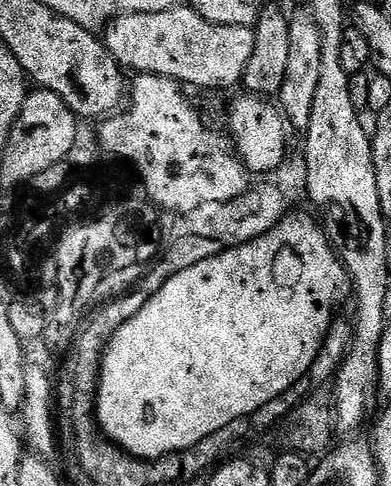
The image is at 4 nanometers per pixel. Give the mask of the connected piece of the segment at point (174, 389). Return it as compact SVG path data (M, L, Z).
M290 217L279 221L277 227L249 243L224 248L215 257L207 257L199 265L173 274L159 293L141 307L140 313L116 331L102 356L97 394L97 425L102 436L112 445L118 445L131 456L142 458L145 462L156 461L168 455L182 455L207 436L229 427L234 421L254 418L266 404L276 400L308 376L306 373L314 367L315 360L323 349L323 340L331 329L335 308L347 296L352 296L353 286L340 254L331 244L324 226L317 225L309 217Z

